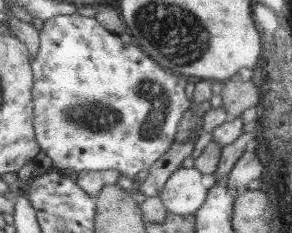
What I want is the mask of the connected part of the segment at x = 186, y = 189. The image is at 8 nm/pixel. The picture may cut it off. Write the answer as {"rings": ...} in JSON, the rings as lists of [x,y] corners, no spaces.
{"rings":[[[180,167],[170,175],[159,197],[167,212],[195,214],[206,200],[208,186],[209,180],[199,170]]]}

